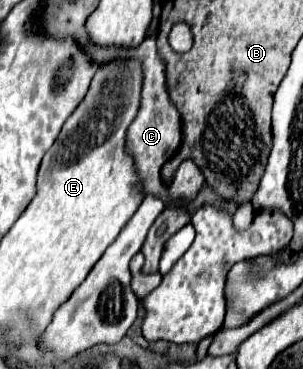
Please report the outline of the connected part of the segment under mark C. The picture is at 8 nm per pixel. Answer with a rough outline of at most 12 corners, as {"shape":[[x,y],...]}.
{"shape":[[154,18],[136,58],[140,112],[128,128],[146,194],[158,194],[168,150],[180,148],[180,114],[156,54]]}

